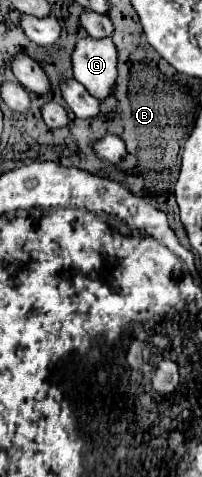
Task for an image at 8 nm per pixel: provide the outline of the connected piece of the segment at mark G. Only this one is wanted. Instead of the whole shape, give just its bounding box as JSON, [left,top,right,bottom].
[72,38,118,100]

